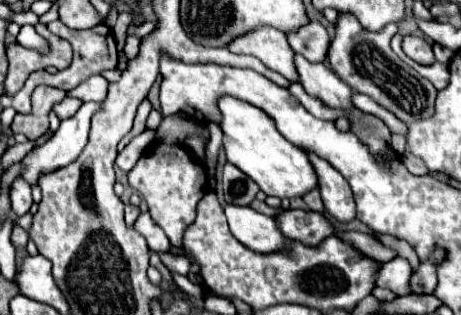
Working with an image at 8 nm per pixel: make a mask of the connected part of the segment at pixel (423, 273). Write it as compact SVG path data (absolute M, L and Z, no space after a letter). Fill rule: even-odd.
M438 248L432 258L420 262L420 268L410 278L410 292L412 294L432 294L436 288L436 264L442 260L442 250Z

